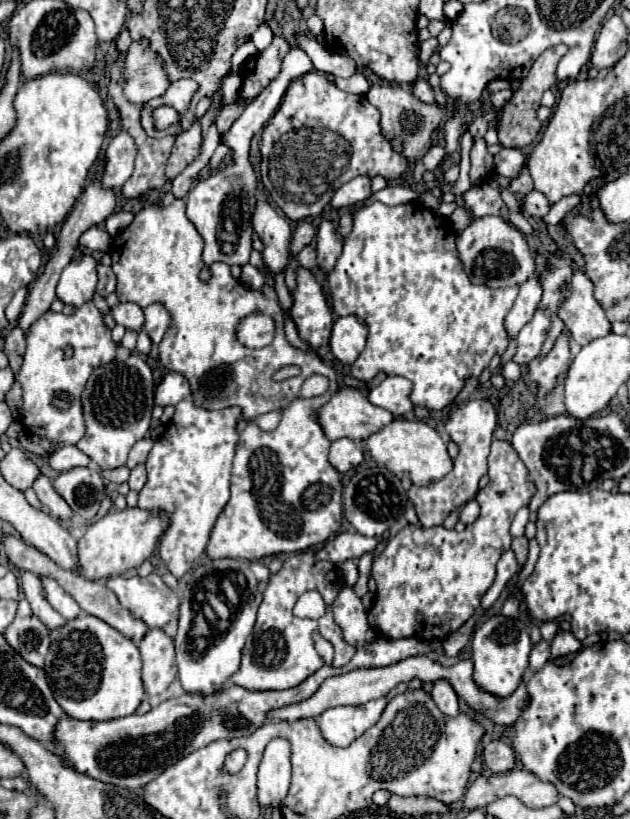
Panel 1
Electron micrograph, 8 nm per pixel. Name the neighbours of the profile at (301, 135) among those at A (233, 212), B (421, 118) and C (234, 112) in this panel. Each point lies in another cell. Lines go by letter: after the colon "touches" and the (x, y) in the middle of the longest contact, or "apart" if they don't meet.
A: touches (283, 95)
B: touches (380, 116)
C: apart

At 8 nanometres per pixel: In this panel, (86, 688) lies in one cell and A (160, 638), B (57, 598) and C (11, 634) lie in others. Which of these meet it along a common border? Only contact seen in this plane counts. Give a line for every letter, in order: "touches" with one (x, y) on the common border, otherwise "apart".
A: touches (141, 669)
B: touches (75, 617)
C: touches (48, 649)

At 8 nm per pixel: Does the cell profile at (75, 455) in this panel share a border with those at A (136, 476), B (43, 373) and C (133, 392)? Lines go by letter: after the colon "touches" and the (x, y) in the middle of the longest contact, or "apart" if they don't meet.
A: apart
B: touches (67, 444)
C: touches (84, 452)

